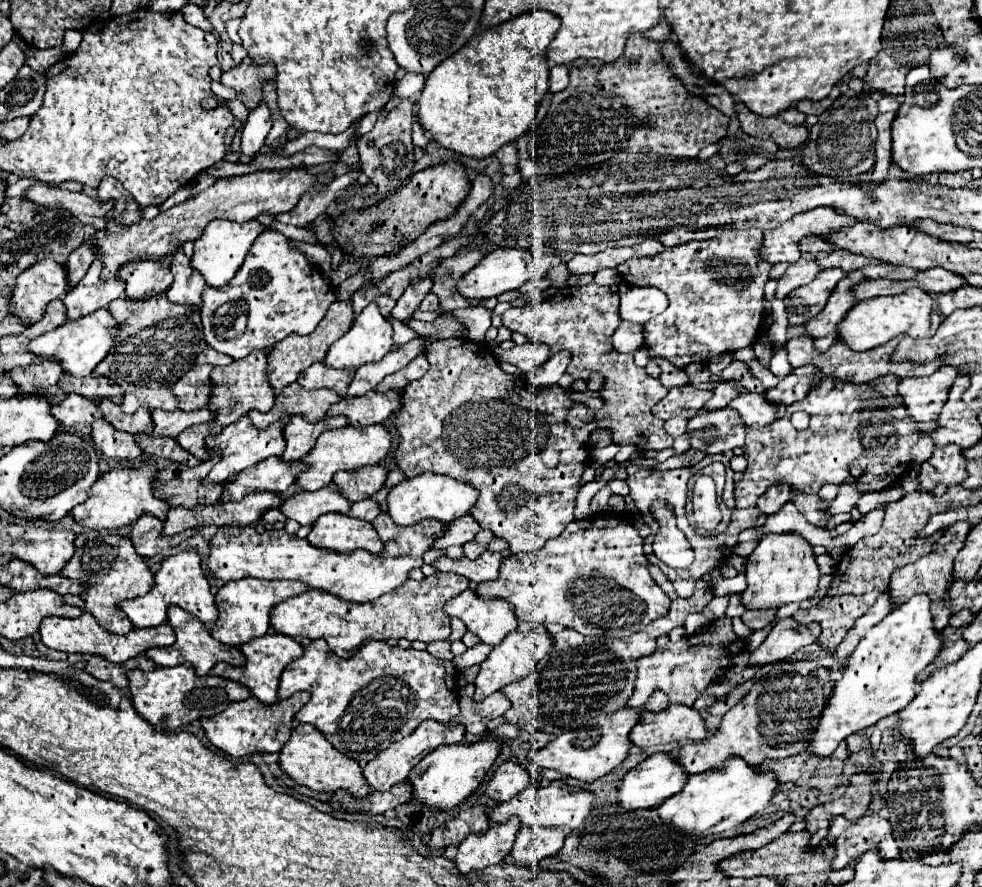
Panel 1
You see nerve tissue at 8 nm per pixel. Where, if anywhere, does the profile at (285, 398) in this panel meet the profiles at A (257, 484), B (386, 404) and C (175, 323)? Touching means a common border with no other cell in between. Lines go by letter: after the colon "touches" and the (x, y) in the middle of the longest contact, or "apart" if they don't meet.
A: apart
B: touches (330, 407)
C: apart

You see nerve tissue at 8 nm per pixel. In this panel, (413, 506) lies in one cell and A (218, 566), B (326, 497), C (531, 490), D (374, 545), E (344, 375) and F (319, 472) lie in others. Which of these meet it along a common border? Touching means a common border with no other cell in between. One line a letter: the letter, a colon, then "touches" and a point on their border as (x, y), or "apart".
A: touches (413, 524)
B: apart
C: touches (452, 478)
D: apart
E: apart
F: apart

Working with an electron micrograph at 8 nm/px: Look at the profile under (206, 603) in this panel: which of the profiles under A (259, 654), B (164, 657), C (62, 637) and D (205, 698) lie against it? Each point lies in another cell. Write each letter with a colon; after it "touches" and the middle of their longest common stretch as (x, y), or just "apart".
A: apart
B: touches (188, 612)
C: touches (150, 627)
D: apart

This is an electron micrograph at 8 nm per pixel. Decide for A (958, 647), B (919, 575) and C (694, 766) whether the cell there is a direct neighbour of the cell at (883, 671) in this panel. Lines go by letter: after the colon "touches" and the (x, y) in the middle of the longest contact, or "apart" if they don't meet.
A: touches (937, 654)
B: touches (929, 609)
C: touches (819, 717)

